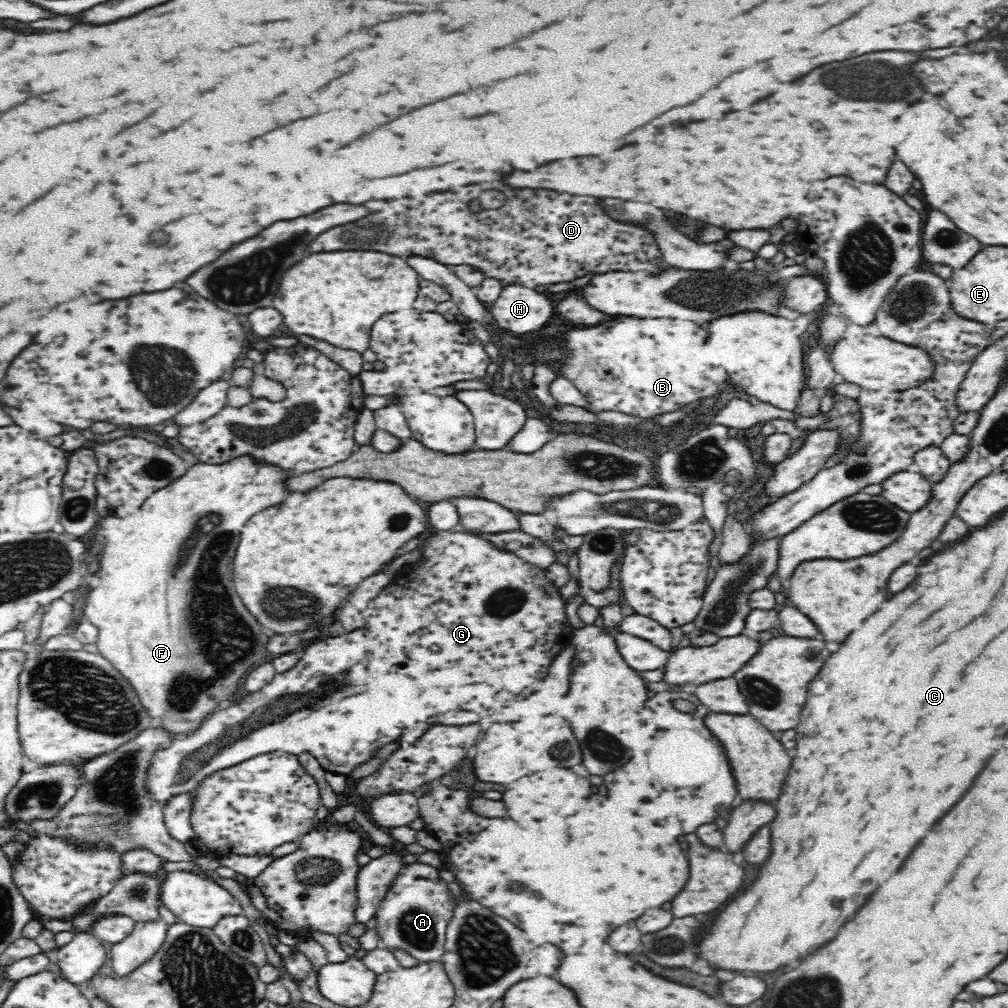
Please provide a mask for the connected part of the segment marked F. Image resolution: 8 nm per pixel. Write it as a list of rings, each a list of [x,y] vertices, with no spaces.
[[[240,456],[239,459],[228,462],[228,464],[196,463],[187,470],[184,476],[180,476],[166,488],[154,492],[132,514],[126,515],[124,518],[118,518],[111,514],[99,518],[99,533],[104,536],[104,550],[100,556],[100,567],[97,575],[100,583],[98,587],[89,592],[86,606],[83,608],[83,616],[86,616],[99,632],[96,643],[99,653],[106,660],[110,660],[112,666],[130,682],[130,686],[138,694],[138,700],[144,706],[146,714],[150,718],[158,720],[156,727],[173,738],[190,736],[196,730],[200,730],[204,720],[208,720],[220,708],[232,703],[232,698],[238,692],[238,686],[244,682],[244,678],[248,676],[250,671],[262,663],[269,662],[274,657],[267,647],[270,643],[271,633],[264,632],[264,628],[250,614],[250,610],[242,604],[242,600],[236,592],[236,584],[232,582],[232,560],[234,560],[234,552],[238,546],[238,536],[240,536],[238,530],[254,514],[258,514],[266,508],[272,508],[286,498],[286,492],[282,488],[282,480],[286,474],[290,474],[290,472],[285,472],[278,467],[262,467],[248,456]]]

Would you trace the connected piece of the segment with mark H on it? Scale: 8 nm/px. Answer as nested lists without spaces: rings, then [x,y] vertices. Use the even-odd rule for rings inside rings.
[[[504,286],[500,298],[490,306],[498,324],[518,334],[540,332],[552,316],[552,302],[537,288]]]

